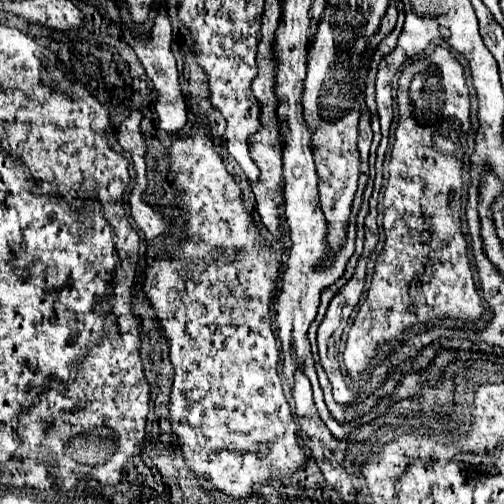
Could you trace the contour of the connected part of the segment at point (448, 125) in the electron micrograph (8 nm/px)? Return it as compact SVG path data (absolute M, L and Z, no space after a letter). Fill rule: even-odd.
M437 46L431 56L411 62L399 78L397 104L399 124L395 130L389 180L383 196L385 246L377 256L369 294L355 316L343 352L343 362L353 380L363 374L369 360L379 352L379 348L387 340L397 340L401 332L413 330L417 324L423 326L425 322L436 322L443 316L475 322L483 314L481 296L475 288L471 264L467 258L467 242L461 234L461 158L467 148L467 132L471 130L471 102L461 64L443 46Z

